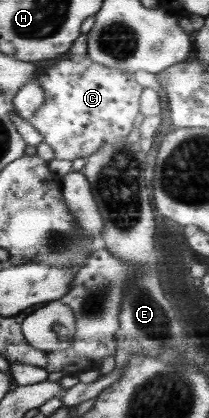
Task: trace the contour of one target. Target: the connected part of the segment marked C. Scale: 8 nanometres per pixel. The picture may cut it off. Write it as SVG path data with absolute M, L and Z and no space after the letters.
M87 55L72 60L61 60L45 72L41 72L41 76L35 80L41 83L45 91L44 104L35 112L30 122L33 128L43 135L43 142L51 146L55 158L59 160L87 158L104 144L113 144L126 138L129 134L129 126L133 128L135 118L139 114L141 86L135 80L131 80L131 74L125 74L119 69L111 69L96 61L92 62Z

